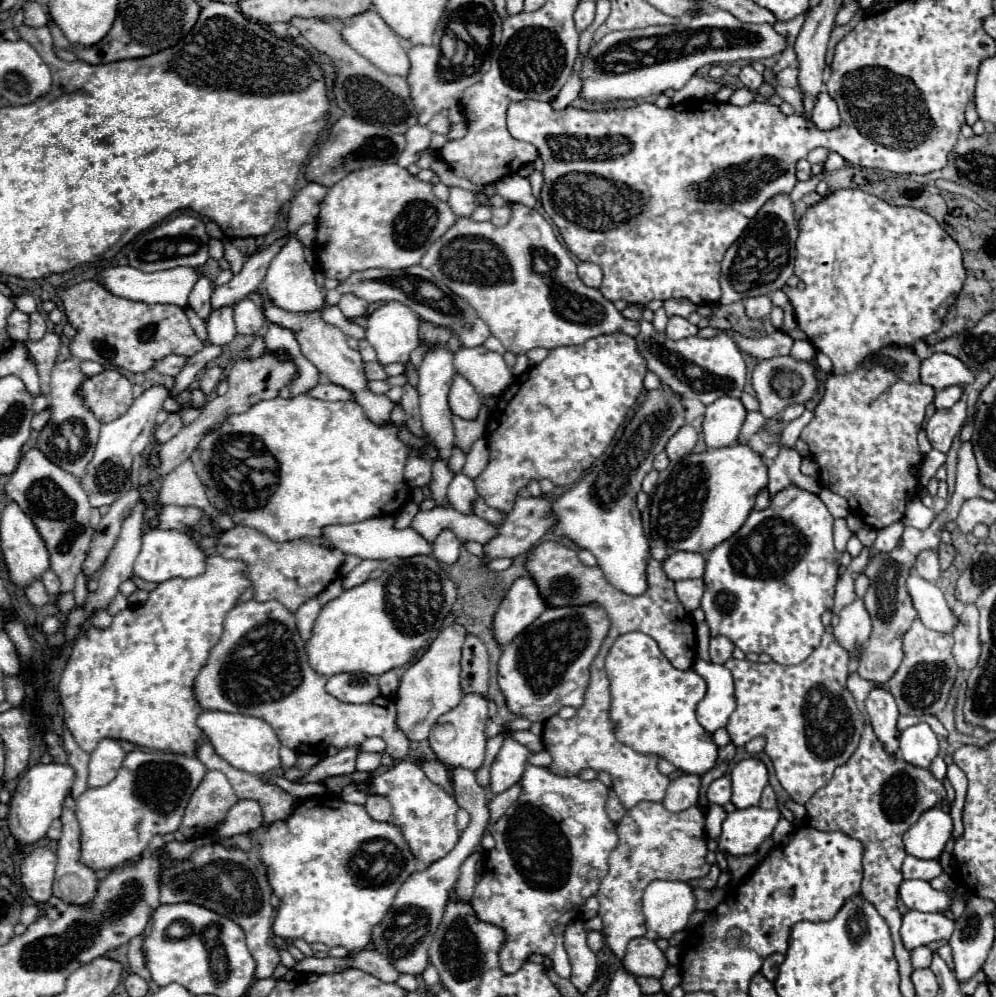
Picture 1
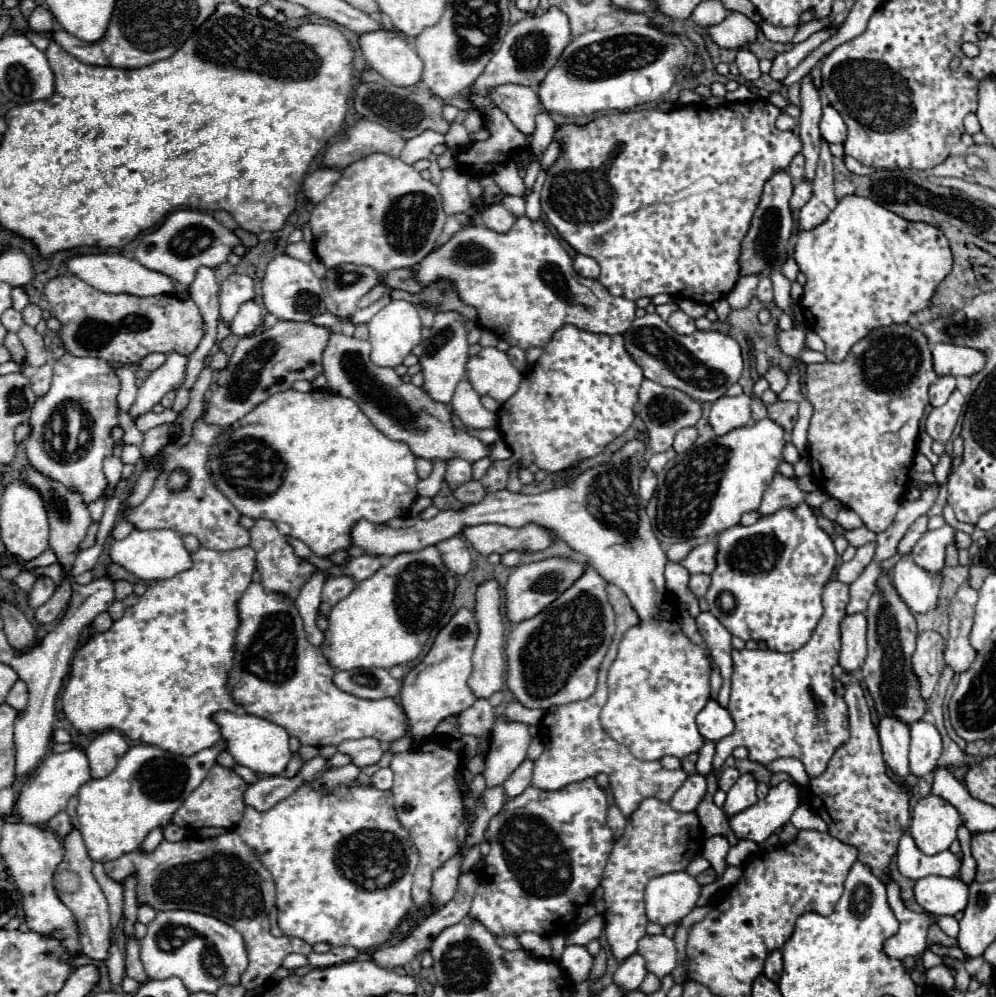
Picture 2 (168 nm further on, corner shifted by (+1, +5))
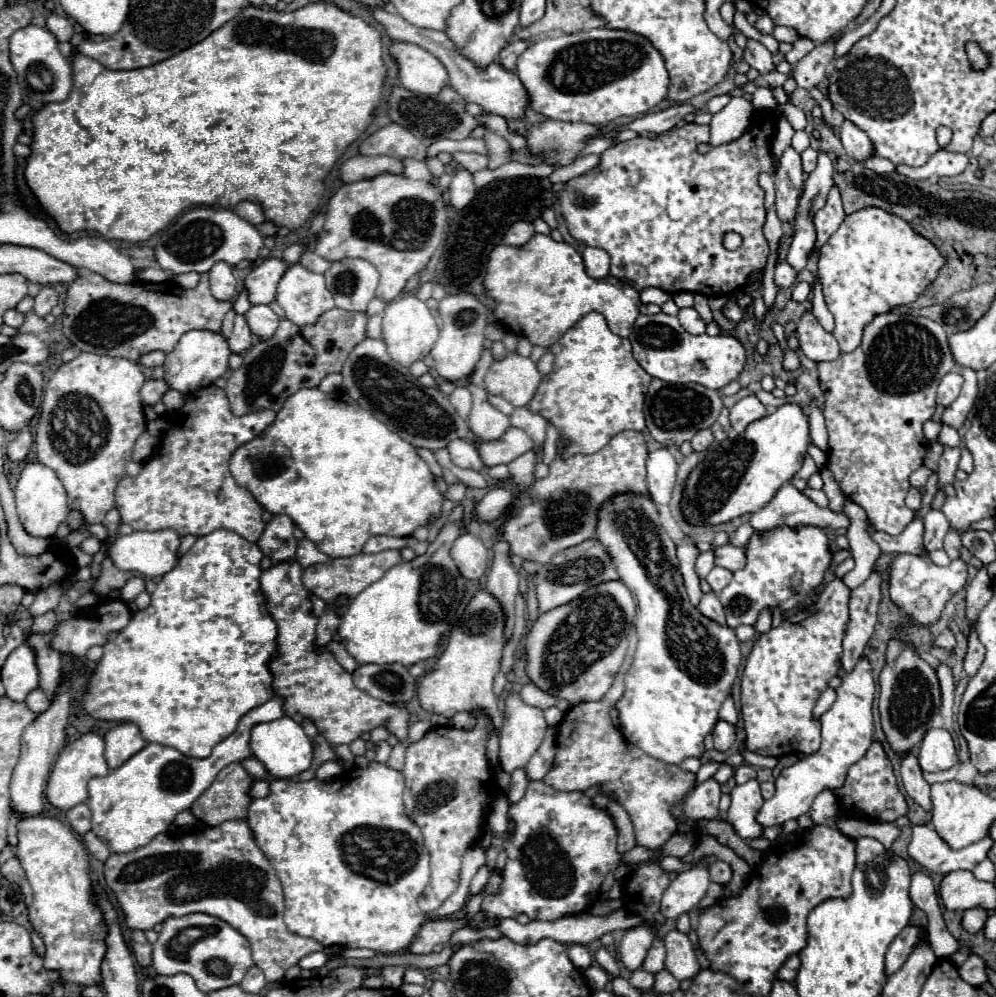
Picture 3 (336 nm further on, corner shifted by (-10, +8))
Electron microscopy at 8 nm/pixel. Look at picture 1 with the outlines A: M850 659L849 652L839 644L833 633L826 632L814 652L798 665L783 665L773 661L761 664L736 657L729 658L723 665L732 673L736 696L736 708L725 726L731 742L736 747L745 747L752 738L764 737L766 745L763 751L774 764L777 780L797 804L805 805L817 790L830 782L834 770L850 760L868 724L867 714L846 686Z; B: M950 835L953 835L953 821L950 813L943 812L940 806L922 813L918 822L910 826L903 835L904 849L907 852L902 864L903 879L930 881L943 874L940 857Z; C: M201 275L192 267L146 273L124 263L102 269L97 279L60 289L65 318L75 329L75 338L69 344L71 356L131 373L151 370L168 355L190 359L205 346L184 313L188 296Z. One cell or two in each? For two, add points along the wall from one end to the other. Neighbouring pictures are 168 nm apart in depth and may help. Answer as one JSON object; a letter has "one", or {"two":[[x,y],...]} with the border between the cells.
{"A":"one","B":{"two":[[907,855],[914,855],[925,859],[939,859]]},"C":{"two":[[98,278],[115,295],[148,303],[175,304],[184,309]]}}

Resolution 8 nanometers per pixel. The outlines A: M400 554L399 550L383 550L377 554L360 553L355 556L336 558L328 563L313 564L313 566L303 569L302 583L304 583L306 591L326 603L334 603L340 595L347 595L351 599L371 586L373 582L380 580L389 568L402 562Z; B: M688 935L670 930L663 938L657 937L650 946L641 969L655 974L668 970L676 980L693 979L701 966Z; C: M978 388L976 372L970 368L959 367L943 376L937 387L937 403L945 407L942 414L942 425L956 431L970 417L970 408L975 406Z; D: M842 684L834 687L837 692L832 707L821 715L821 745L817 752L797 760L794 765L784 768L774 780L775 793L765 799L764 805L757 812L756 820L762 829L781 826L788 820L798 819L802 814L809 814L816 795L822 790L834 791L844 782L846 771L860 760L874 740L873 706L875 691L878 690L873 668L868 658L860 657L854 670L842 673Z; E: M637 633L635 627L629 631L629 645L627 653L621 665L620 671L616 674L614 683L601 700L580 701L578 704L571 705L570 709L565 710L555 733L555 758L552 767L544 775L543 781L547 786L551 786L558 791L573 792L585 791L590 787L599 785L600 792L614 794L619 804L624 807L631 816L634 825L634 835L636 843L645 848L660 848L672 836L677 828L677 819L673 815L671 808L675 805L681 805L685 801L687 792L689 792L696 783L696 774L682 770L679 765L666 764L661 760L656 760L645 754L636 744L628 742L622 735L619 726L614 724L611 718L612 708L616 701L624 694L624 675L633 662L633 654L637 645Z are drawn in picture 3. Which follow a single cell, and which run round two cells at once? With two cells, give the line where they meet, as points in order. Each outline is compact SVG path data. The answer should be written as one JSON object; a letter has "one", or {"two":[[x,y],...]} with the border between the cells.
{"A":"one","B":{"two":[[661,938],[665,948],[664,968]]},"C":{"two":[[958,370],[963,378],[960,391],[945,407]]},"D":"one","E":"one"}

